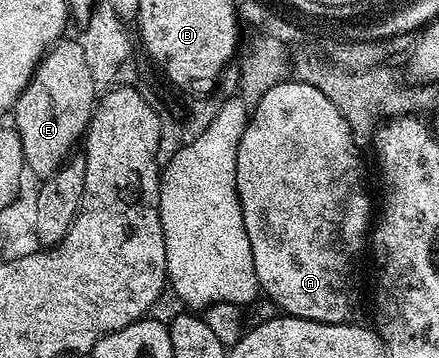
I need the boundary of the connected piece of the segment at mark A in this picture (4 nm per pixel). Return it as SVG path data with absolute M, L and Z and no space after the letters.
M285 80L264 93L258 106L249 115L244 136L240 136L240 144L236 152L236 188L240 208L244 216L244 228L248 232L248 244L252 244L252 260L256 264L256 276L261 293L266 294L279 306L283 315L292 318L307 318L313 322L351 321L350 313L354 310L354 294L350 291L350 265L354 257L367 245L368 231L372 226L372 210L370 214L370 198L366 195L366 170L362 167L363 151L353 140L352 132L344 118L336 110L320 89L312 84L299 80Z

